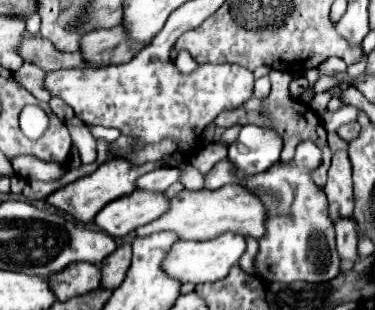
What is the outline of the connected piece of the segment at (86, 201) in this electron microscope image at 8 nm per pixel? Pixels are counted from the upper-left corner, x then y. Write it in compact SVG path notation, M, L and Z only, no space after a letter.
M108 159L108 161L104 161L92 175L80 177L80 179L68 183L68 185L56 189L52 195L46 197L46 201L48 201L50 205L54 205L56 209L70 213L76 221L88 223L88 221L94 219L94 215L96 215L104 205L108 205L110 201L114 201L114 199L118 199L118 197L124 197L124 195L132 193L132 191L136 189L136 185L134 185L136 179L138 179L140 175L156 169L156 167L158 167L158 163L146 163L146 165L142 165L142 167L136 167L136 165L130 165L130 163L124 161L124 159Z

